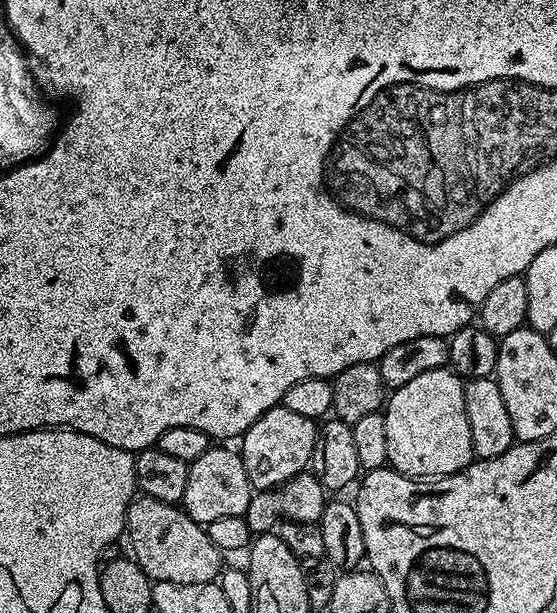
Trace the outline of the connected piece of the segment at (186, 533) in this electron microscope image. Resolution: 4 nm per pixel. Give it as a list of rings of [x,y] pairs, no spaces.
[[[144,495],[134,496],[125,516],[125,533],[129,537],[129,545],[133,548],[132,560],[154,582],[166,581],[184,587],[200,587],[210,579],[216,578],[222,572],[221,558],[223,553],[208,537],[206,530],[192,521],[184,508],[168,505],[159,499],[151,499]]]

